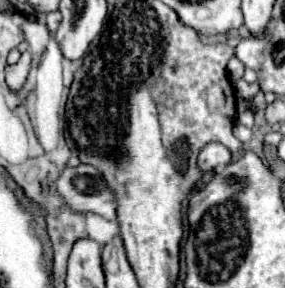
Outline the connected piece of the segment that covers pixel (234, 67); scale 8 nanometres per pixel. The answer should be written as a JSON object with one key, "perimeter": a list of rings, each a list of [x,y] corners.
{"perimeter":[[[232,58],[232,60],[228,62],[228,74],[230,74],[230,82],[240,80],[242,74],[244,74],[244,64],[242,64],[238,58]]]}

